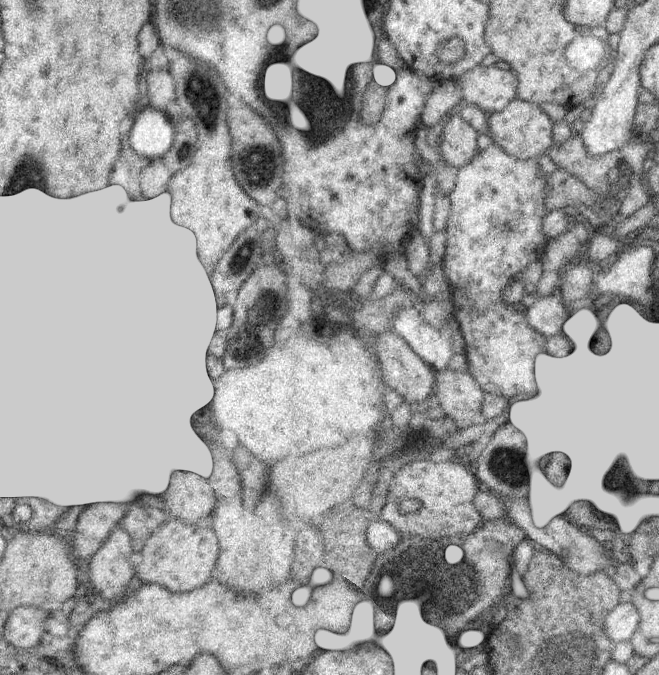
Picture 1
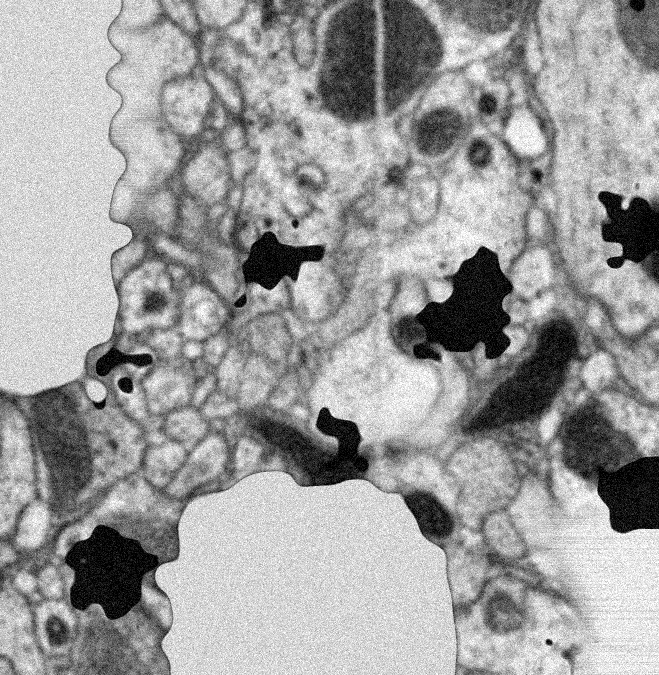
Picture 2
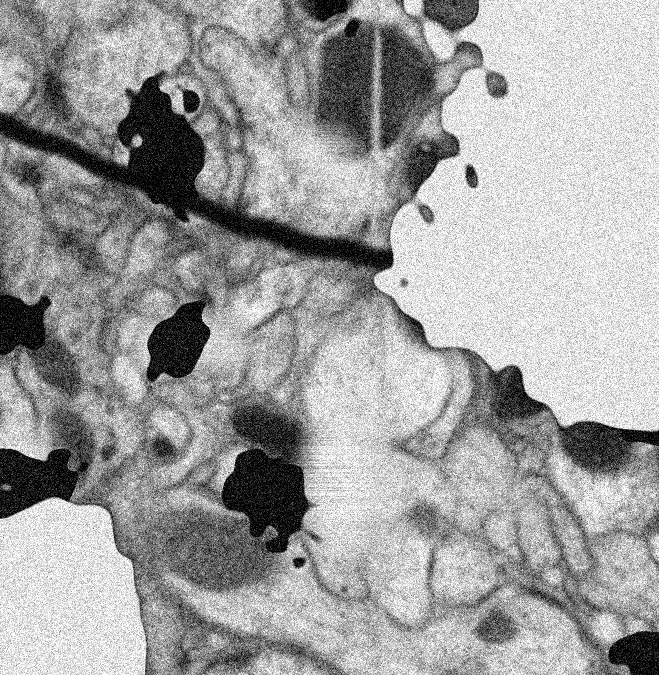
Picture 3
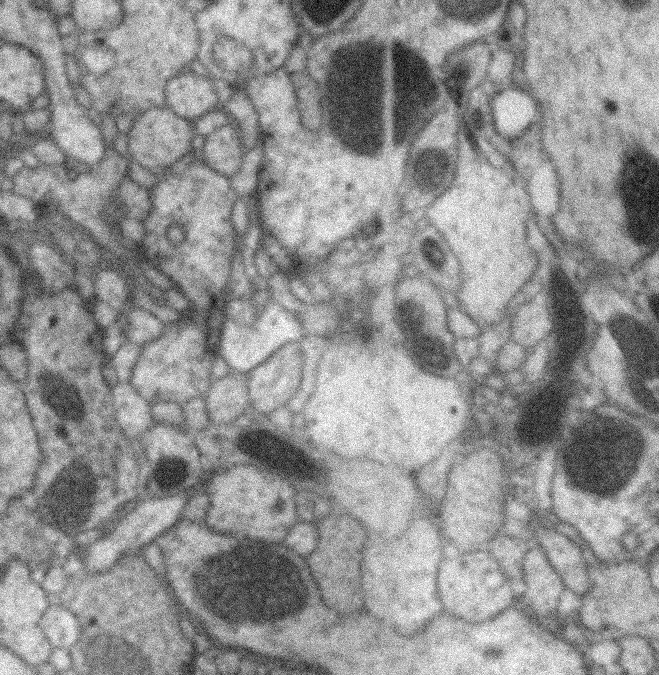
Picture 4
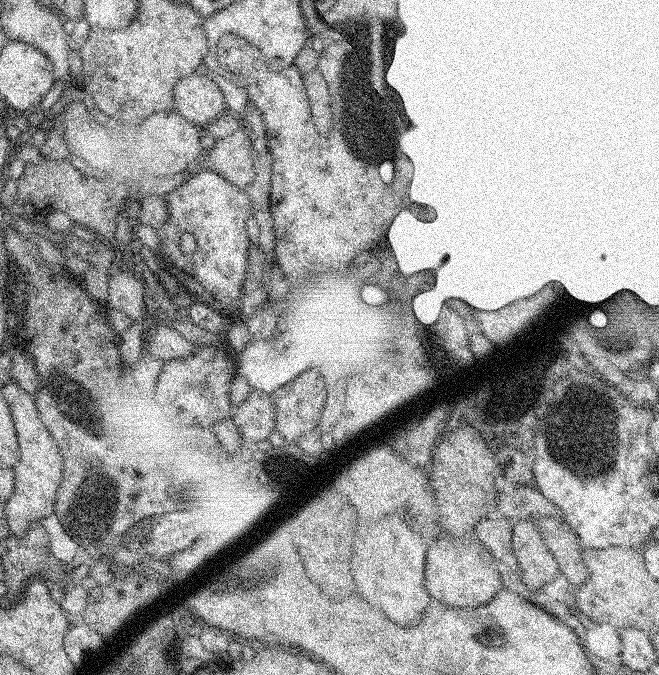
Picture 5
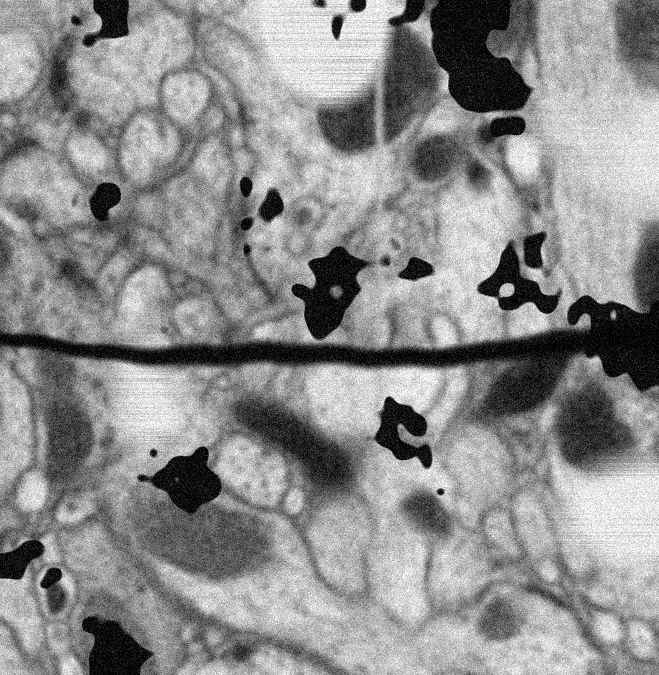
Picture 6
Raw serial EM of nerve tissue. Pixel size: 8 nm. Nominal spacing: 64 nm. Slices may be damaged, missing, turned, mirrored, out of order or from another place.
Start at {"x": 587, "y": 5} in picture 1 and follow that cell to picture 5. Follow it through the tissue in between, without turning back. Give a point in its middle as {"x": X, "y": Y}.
{"x": 107, "y": 7}

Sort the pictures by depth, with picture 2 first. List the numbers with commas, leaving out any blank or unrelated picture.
2, 6, 3, 5, 4, 1

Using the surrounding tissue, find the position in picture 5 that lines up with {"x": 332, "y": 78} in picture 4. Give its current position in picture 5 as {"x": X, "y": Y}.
{"x": 342, "y": 84}

